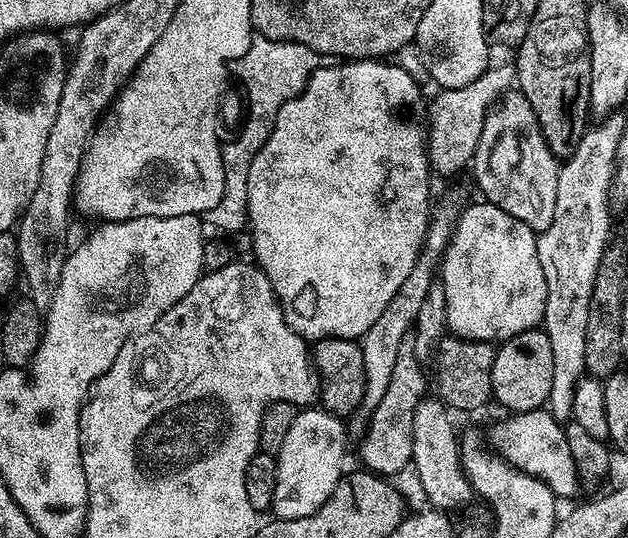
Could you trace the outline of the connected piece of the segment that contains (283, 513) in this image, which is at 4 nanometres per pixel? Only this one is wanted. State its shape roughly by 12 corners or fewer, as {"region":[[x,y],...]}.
{"region":[[308,406],[276,457],[271,515],[314,514],[345,475],[345,421]]}

